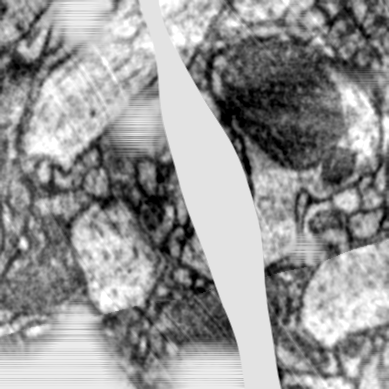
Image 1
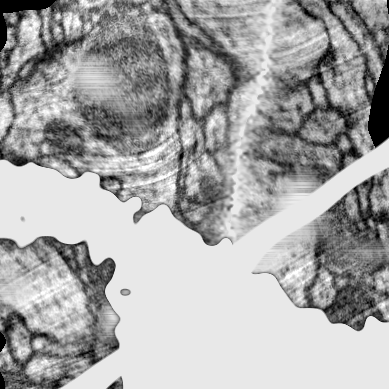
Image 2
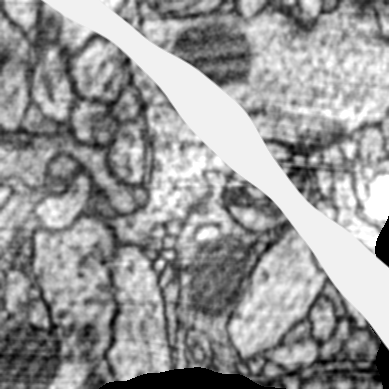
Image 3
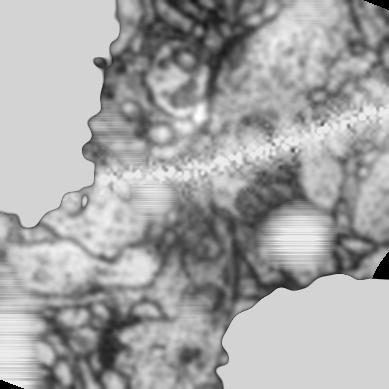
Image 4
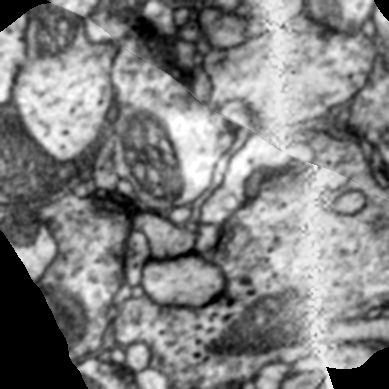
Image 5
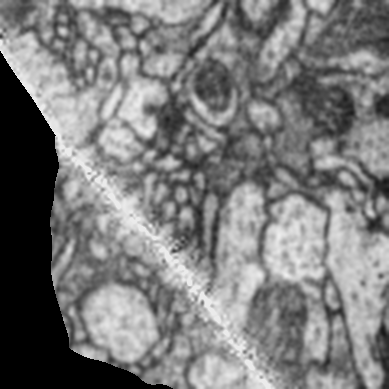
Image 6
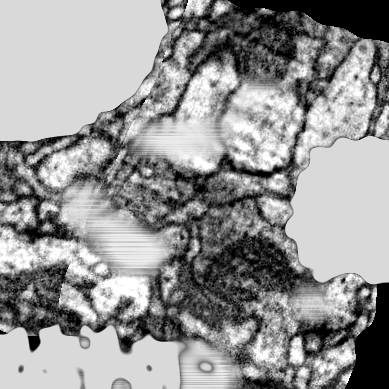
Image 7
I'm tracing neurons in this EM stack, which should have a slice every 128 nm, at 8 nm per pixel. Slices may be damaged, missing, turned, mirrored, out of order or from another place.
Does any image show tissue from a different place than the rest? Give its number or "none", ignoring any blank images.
5

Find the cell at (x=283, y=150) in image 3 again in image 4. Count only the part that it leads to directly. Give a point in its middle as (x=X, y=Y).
(x=199, y=115)

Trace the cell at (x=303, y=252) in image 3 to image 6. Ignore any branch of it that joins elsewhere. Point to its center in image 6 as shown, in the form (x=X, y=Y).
(x=120, y=319)

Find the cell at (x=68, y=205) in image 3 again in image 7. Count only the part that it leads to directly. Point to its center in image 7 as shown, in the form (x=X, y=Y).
(x=338, y=119)

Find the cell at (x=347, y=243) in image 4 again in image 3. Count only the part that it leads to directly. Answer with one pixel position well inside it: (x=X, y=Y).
(x=241, y=80)

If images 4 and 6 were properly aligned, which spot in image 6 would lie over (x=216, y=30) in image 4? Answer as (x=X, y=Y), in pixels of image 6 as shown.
(x=72, y=194)

